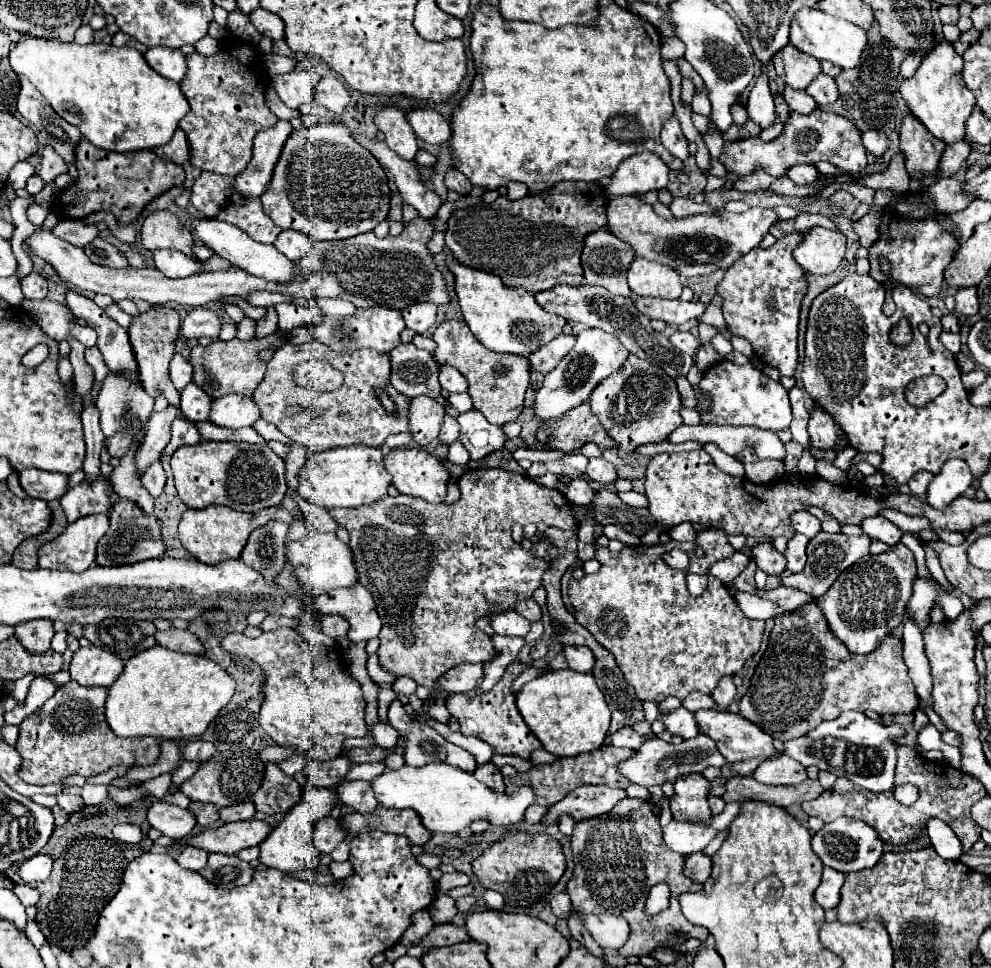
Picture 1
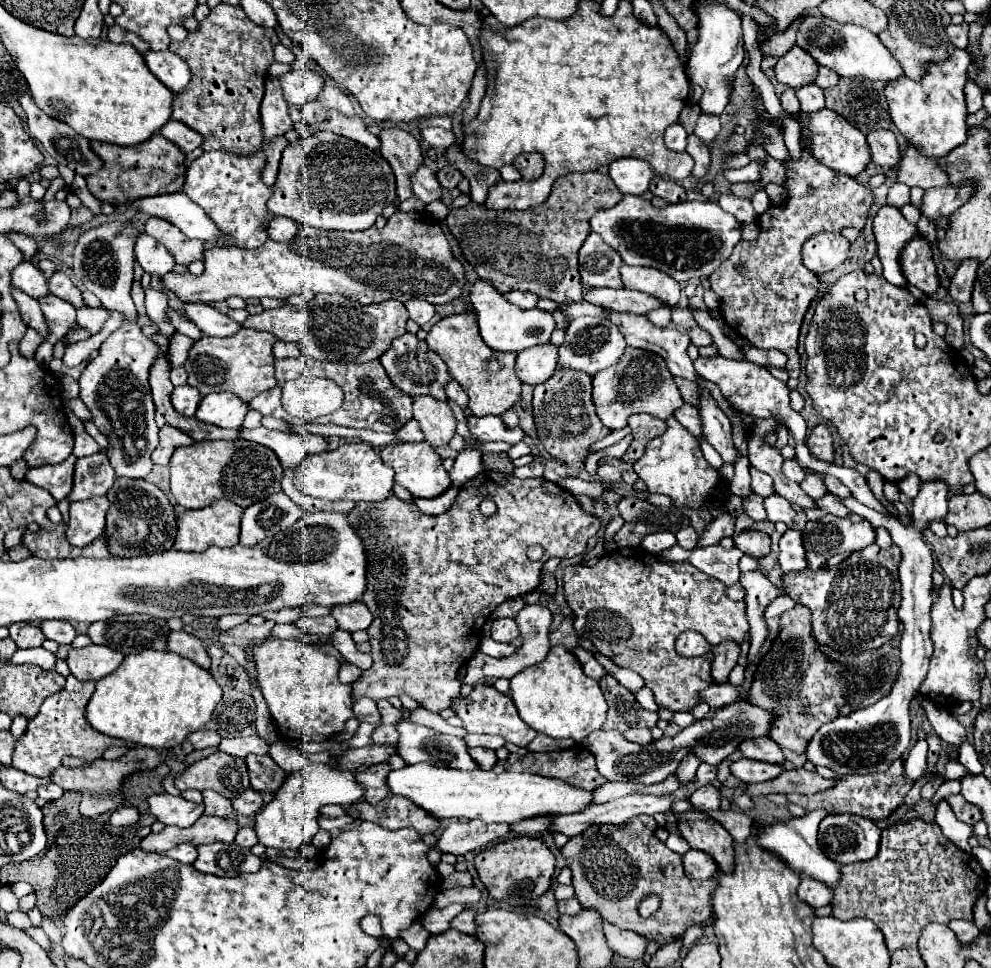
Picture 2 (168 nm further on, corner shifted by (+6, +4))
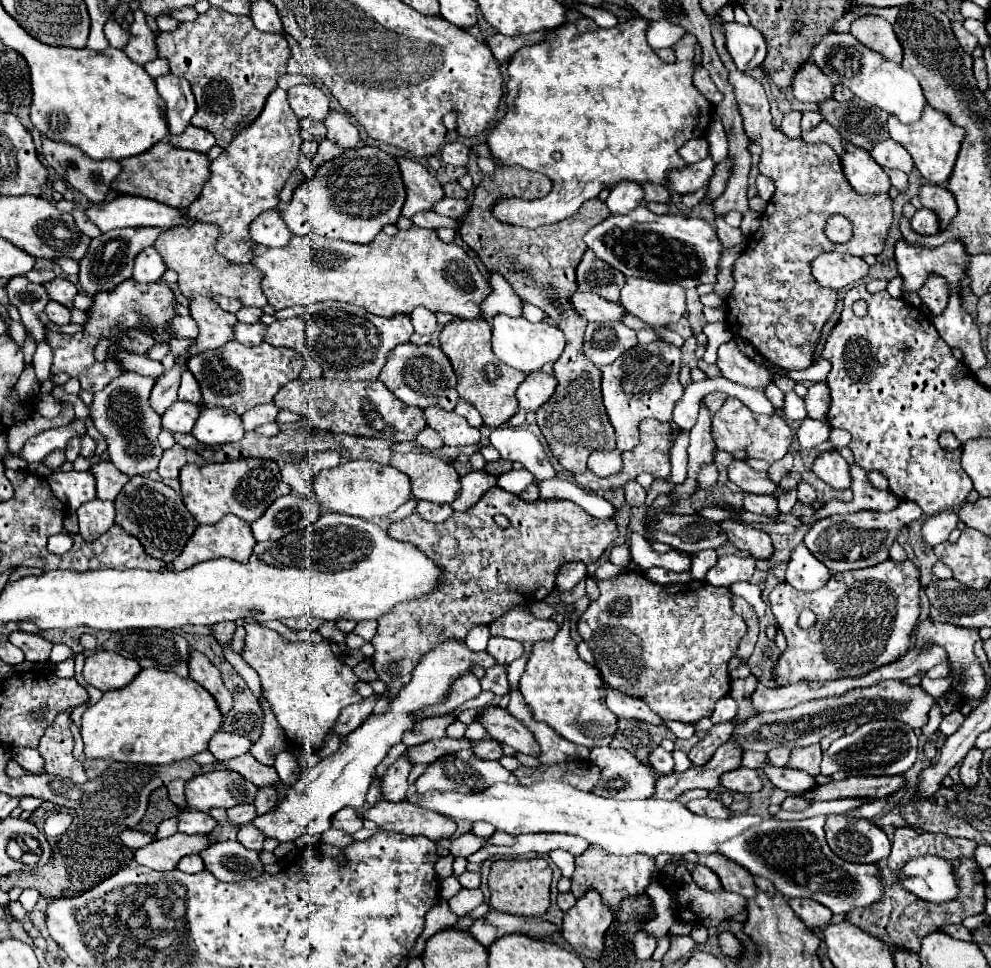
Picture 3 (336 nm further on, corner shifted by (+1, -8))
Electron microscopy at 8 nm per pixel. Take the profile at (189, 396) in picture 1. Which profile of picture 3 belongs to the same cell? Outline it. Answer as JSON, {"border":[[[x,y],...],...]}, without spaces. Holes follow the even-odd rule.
{"border":[[[174,402],[164,414],[162,414],[162,428],[170,432],[192,432],[196,420],[198,420],[200,408],[194,402]]]}

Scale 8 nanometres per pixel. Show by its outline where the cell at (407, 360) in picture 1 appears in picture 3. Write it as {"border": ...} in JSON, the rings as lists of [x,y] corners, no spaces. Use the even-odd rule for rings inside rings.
{"border":[[[410,342],[396,346],[378,378],[396,398],[416,408],[440,406],[444,410],[452,410],[460,398],[456,392],[456,374],[450,366],[450,360],[440,348],[434,346],[416,346]]]}

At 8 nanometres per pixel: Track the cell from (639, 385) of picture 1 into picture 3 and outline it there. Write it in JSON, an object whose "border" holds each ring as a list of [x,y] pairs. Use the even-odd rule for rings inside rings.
{"border":[[[652,342],[646,346],[634,346],[622,354],[610,366],[602,370],[602,396],[606,414],[616,432],[616,444],[620,452],[632,450],[638,444],[638,422],[656,418],[670,422],[676,402],[684,396],[684,386],[678,380],[680,372],[680,348],[666,342]]]}

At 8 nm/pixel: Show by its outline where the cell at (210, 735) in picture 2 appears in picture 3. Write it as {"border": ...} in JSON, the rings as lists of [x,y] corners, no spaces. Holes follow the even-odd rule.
{"border":[[[218,730],[210,744],[208,744],[208,750],[212,752],[212,756],[222,762],[222,760],[228,760],[228,758],[234,758],[234,756],[242,756],[244,752],[250,750],[250,742],[246,738],[240,738],[236,734],[226,734],[222,730]]]}

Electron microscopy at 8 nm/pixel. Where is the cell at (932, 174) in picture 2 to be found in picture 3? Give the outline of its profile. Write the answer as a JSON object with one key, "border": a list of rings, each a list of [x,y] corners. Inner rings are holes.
{"border":[[[922,184],[918,198],[922,206],[934,210],[940,218],[940,230],[946,228],[946,224],[956,216],[956,198],[952,198],[952,192],[942,188],[942,186],[932,186],[932,184]]]}

